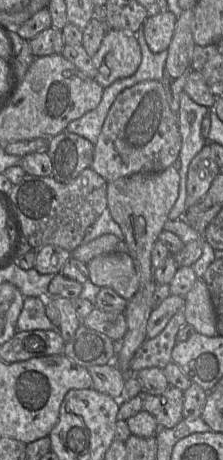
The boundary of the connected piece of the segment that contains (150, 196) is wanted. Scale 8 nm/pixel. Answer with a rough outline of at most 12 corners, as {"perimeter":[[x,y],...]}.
{"perimeter":[[174,165],[107,183],[140,286],[178,198]]}

